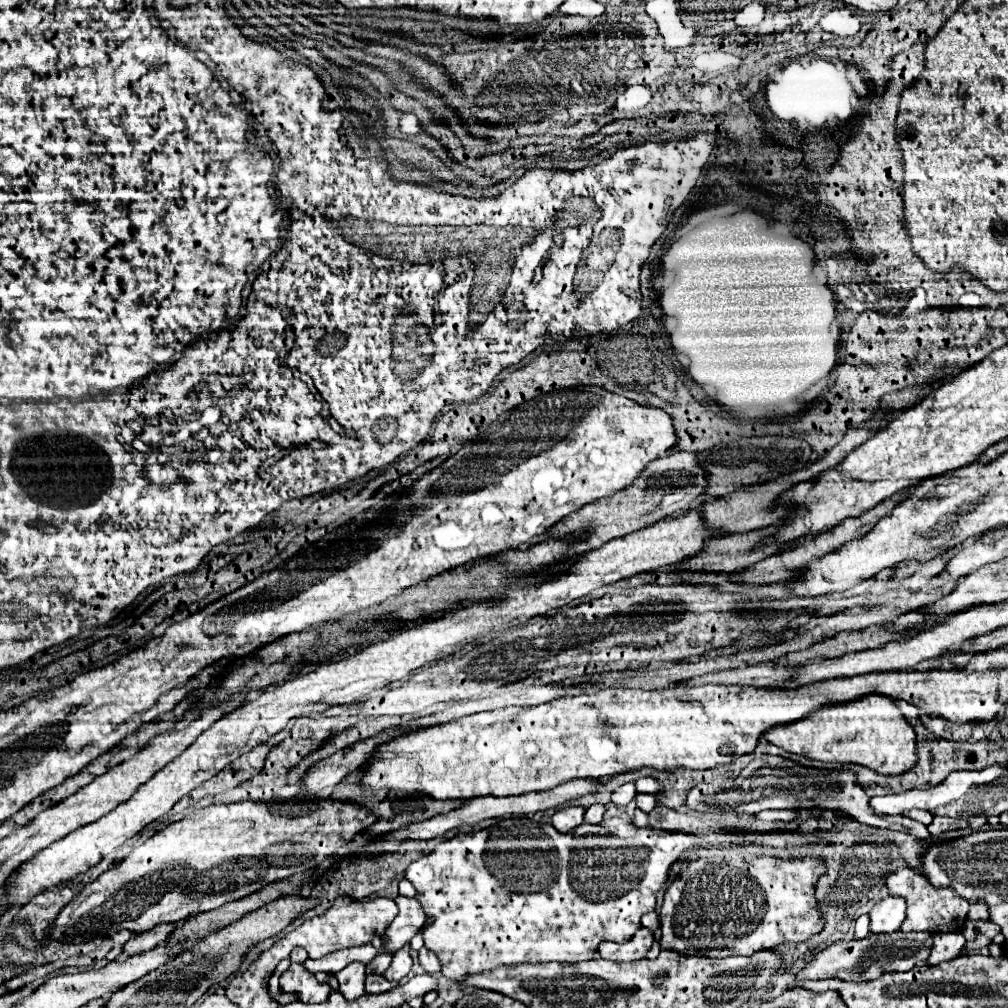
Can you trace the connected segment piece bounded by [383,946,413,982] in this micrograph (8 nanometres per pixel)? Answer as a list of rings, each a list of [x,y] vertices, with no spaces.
[[[405,946],[403,950],[399,950],[399,952],[393,954],[393,962],[391,962],[391,966],[385,970],[383,976],[385,976],[389,982],[391,982],[391,980],[401,980],[401,978],[405,978],[405,976],[409,974],[411,964],[413,964],[413,960],[411,960],[411,956],[409,956],[409,946]]]

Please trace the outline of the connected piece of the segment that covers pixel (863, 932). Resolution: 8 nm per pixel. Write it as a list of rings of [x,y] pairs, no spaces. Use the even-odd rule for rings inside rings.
[[[868,914],[861,915],[855,921],[854,939],[860,940],[861,938],[865,938],[868,936],[870,932],[869,922],[870,922],[870,919]]]

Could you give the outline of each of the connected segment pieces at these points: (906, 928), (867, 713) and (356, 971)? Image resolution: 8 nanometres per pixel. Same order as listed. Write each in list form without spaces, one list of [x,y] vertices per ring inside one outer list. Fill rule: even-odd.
[[[899,868],[893,874],[887,876],[887,886],[891,894],[903,896],[907,900],[907,918],[901,926],[901,932],[957,932],[963,928],[969,902],[963,900],[955,890],[951,888],[933,888],[933,884],[927,880],[927,876],[915,868]],[[961,920],[961,928],[957,928],[957,922]]]
[[[865,696],[855,704],[821,708],[815,716],[791,724],[791,728],[771,728],[765,738],[789,754],[807,756],[825,764],[859,764],[883,776],[905,774],[917,764],[915,730],[887,696]]]
[[[353,962],[347,968],[343,968],[341,972],[337,972],[337,980],[339,980],[339,992],[347,998],[347,1000],[355,1000],[357,996],[363,996],[363,982],[365,982],[365,964],[363,962]]]

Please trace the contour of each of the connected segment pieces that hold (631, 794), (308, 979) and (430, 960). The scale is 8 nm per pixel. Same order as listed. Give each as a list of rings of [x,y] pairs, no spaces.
[[[633,782],[623,784],[621,788],[617,788],[617,790],[611,794],[611,802],[613,802],[613,804],[619,804],[619,806],[629,804],[633,798],[635,798],[635,784],[633,784]]]
[[[291,962],[291,966],[279,978],[281,992],[299,994],[301,1002],[321,1002],[329,996],[329,986],[321,984],[311,972],[305,970],[303,964]]]
[[[425,946],[419,950],[419,962],[421,962],[421,966],[429,968],[431,972],[439,972],[439,968],[441,968],[439,958],[429,948],[425,948]]]

